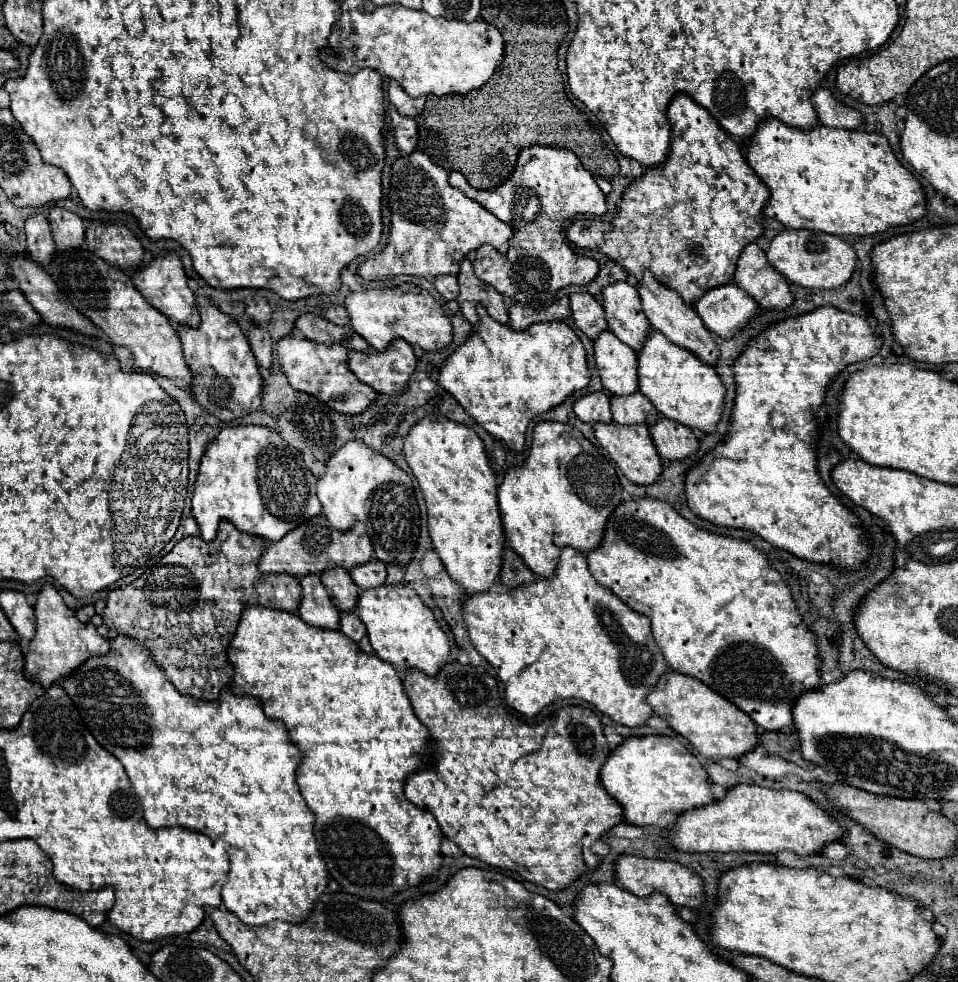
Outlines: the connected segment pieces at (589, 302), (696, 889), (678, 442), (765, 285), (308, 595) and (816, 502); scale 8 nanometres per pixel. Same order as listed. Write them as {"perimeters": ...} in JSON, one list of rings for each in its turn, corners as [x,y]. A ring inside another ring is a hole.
{"perimeters":[[[[571,293],[571,311],[575,325],[591,339],[597,337],[597,331],[605,327],[605,313],[601,311],[601,303],[589,293]]],[[[619,855],[615,859],[615,881],[617,881],[617,885],[625,887],[627,891],[631,891],[639,897],[645,897],[645,895],[651,895],[653,891],[659,891],[669,899],[669,903],[681,905],[681,907],[691,907],[691,909],[697,909],[705,897],[701,879],[691,869],[687,869],[675,861]]],[[[659,417],[653,425],[649,425],[649,435],[659,455],[665,459],[689,457],[691,453],[697,451],[697,443],[699,443],[697,433],[691,427],[681,425],[667,417]]],[[[749,243],[743,249],[735,269],[735,283],[749,293],[759,307],[785,309],[793,301],[787,279],[767,263],[757,243]]],[[[309,573],[299,579],[303,595],[299,603],[299,617],[313,625],[313,627],[323,627],[323,629],[337,629],[339,627],[339,611],[331,603],[325,587],[321,585],[319,577]]],[[[817,307],[809,313],[771,323],[757,333],[733,363],[737,395],[723,441],[707,451],[697,465],[687,469],[685,497],[689,509],[709,523],[757,533],[771,545],[801,559],[859,569],[869,555],[869,549],[863,545],[863,527],[859,519],[829,493],[817,473],[815,443],[805,443],[801,437],[811,437],[811,421],[803,417],[813,417],[833,377],[849,363],[873,357],[881,343],[867,319],[835,307]]]]}

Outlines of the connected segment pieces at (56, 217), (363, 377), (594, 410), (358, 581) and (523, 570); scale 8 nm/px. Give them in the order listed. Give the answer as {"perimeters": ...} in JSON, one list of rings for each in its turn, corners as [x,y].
{"perimeters":[[[[51,207],[49,209],[49,225],[53,239],[57,243],[57,249],[61,247],[79,247],[85,235],[85,221],[63,209],[63,207]]],[[[395,339],[385,351],[349,351],[349,369],[359,381],[373,387],[377,393],[397,395],[405,389],[405,383],[415,371],[415,353],[413,347]]],[[[595,391],[579,397],[573,403],[573,411],[583,423],[611,423],[609,397],[605,391]]],[[[373,559],[365,565],[359,565],[357,569],[353,567],[349,571],[353,583],[359,587],[359,589],[369,589],[369,587],[379,587],[385,583],[385,577],[387,577],[387,571],[385,571],[385,563],[381,563],[379,559]]],[[[505,547],[503,549],[503,565],[501,565],[501,581],[509,587],[517,587],[521,583],[531,583],[535,581],[535,575],[529,571],[529,567],[525,567],[525,563],[521,561],[521,557]]]]}

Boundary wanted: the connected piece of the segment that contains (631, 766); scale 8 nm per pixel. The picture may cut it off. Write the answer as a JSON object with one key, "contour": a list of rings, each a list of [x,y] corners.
{"contour":[[[641,735],[625,737],[619,747],[611,749],[601,767],[603,789],[621,805],[625,821],[631,825],[651,825],[669,829],[685,809],[701,807],[715,797],[709,791],[707,771],[697,757],[675,737]]]}

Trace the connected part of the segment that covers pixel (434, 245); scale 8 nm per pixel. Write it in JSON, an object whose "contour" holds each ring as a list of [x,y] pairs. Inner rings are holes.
{"contour":[[[421,151],[399,157],[391,165],[389,209],[391,225],[385,249],[357,267],[357,273],[367,281],[387,275],[457,275],[457,263],[463,255],[483,243],[491,243],[495,249],[505,253],[507,241],[513,235],[513,229],[509,225],[451,187],[449,171],[435,165]]]}

